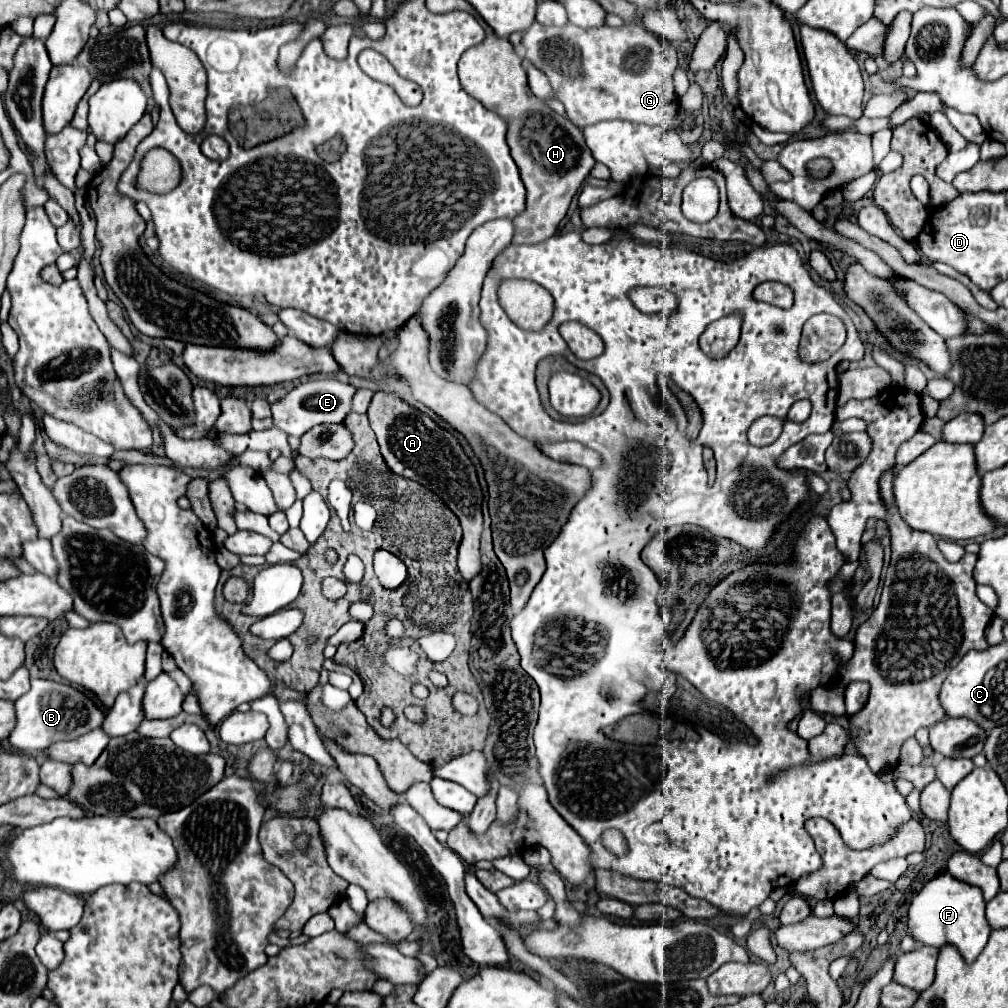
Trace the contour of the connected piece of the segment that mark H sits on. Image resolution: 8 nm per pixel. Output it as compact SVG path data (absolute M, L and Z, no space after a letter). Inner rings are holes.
M487 26L485 40L461 56L459 80L467 94L507 122L507 144L527 188L527 210L513 218L515 236L511 244L537 244L555 234L573 196L595 166L595 160L585 144L583 132L573 126L569 118L555 114L529 90L527 72L521 62L511 42L497 38Z

